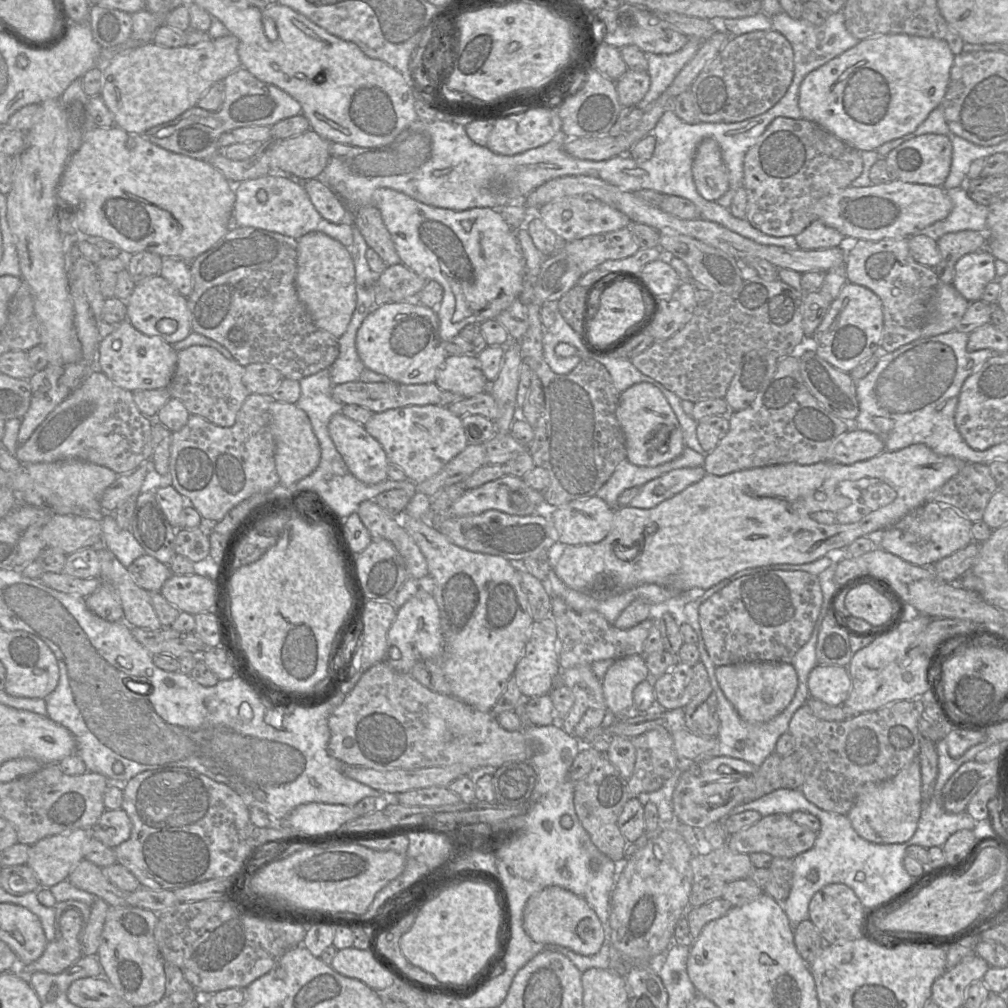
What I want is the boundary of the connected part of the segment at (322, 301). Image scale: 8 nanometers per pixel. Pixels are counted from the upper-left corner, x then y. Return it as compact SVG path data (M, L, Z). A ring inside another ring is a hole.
M322 232L300 237L295 286L313 323L336 339L345 332L356 306L355 268L349 249Z

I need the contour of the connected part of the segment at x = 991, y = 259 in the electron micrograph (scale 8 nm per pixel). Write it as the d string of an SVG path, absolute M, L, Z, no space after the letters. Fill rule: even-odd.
M988 249L963 256L955 266L953 286L969 302L980 301L985 287L998 279L996 258Z

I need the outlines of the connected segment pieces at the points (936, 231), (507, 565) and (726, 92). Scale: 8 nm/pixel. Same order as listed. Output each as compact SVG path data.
M965 187L947 190L948 196L953 203L951 213L942 221L931 226L931 234L939 239L945 234L972 230L986 234L987 219L989 216L988 206L979 204L971 199Z
M404 510L397 516L426 559L434 579L435 599L444 638L441 667L452 696L489 712L502 695L521 658L533 623L516 565L507 559L471 552L451 543L427 519L415 519Z
M777 31L732 36L722 51L701 71L690 87L700 122L734 123L759 116L786 94L794 75L794 52Z

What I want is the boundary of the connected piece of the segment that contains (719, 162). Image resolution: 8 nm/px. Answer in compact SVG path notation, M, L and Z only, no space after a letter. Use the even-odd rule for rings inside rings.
M706 138L698 145L692 174L698 193L708 201L718 200L729 190L729 172L716 140Z

